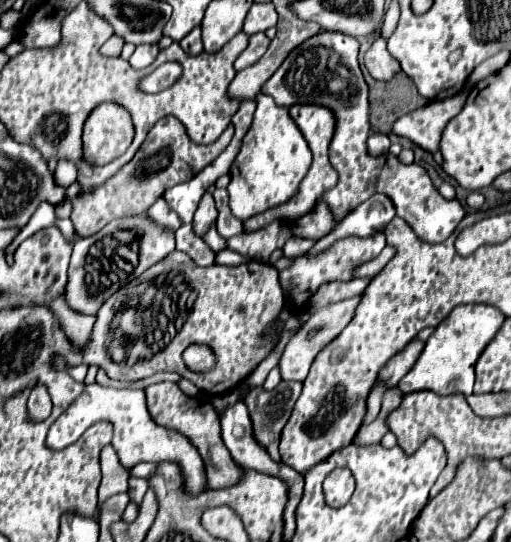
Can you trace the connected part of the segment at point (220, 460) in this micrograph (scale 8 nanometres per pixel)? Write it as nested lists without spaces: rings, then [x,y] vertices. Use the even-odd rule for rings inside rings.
[[[155,383],[145,389],[147,393],[147,409],[153,417],[155,423],[175,429],[183,433],[201,453],[207,469],[207,485],[211,489],[223,489],[229,485],[235,485],[235,481],[241,479],[241,469],[235,465],[231,455],[227,453],[223,439],[221,439],[221,429],[219,429],[219,415],[215,415],[215,409],[211,403],[205,403],[201,399],[193,399],[185,395],[177,383]]]

